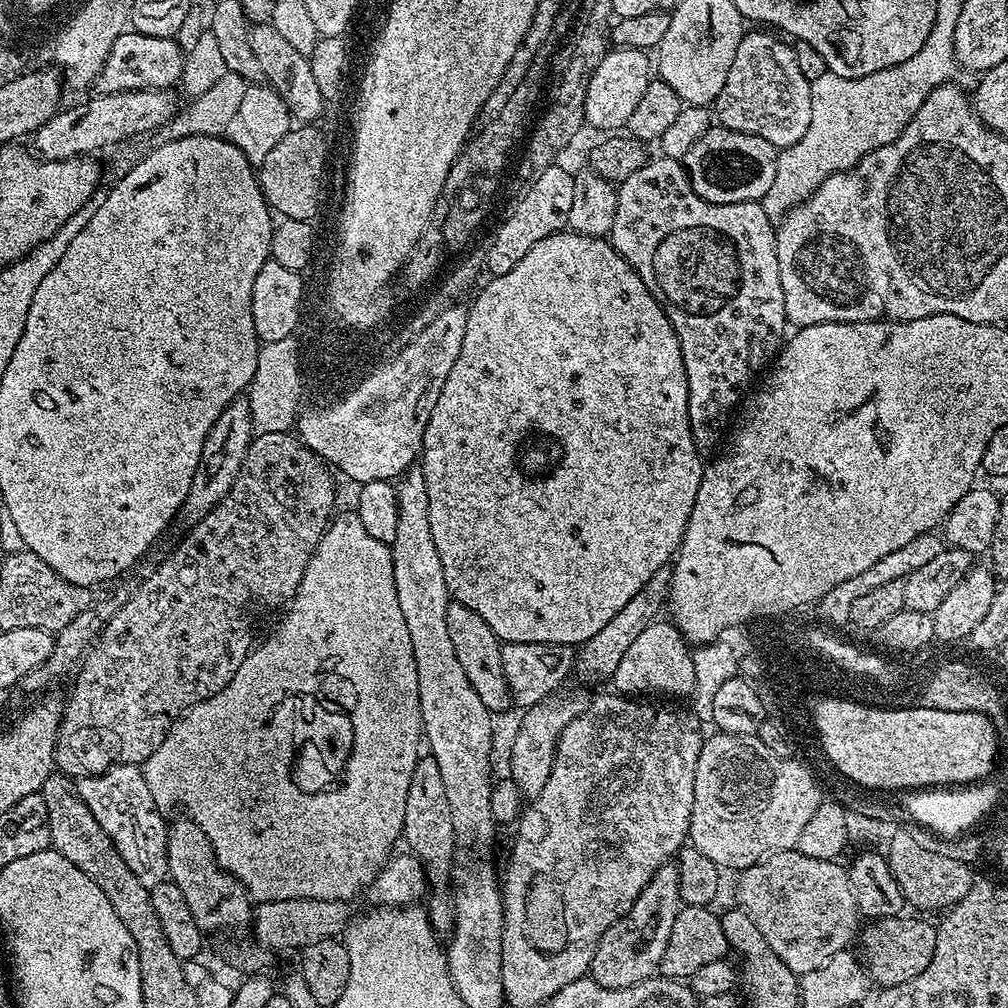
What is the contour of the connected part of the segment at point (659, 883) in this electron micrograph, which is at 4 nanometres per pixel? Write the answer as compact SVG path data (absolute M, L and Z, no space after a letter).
M672 862L663 864L654 874L654 878L646 882L634 906L630 906L627 914L618 918L618 922L614 922L614 926L610 926L606 934L602 934L594 950L590 969L591 979L598 981L607 989L622 989L657 975L662 954L667 950L675 916L681 907L676 865Z

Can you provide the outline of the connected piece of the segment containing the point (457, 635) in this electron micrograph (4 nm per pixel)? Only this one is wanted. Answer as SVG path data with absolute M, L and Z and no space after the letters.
M455 602L449 603L446 610L446 630L450 634L450 642L454 645L454 654L458 654L458 662L462 670L466 670L466 678L470 678L470 686L478 698L482 698L482 706L486 706L489 712L499 714L508 707L513 707L512 692L506 682L506 674L502 670L502 654L499 636L490 630L490 626L477 612Z

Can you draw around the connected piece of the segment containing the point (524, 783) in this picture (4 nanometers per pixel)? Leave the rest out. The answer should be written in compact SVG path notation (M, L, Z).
M564 690L559 694L547 696L541 704L532 704L523 709L524 717L516 728L512 749L508 752L507 771L524 798L542 794L542 786L546 786L546 778L550 778L550 766L554 766L558 738L562 730L566 730L566 726L570 726L570 722L574 722L574 718L578 718L582 710L586 710L589 699L589 693Z

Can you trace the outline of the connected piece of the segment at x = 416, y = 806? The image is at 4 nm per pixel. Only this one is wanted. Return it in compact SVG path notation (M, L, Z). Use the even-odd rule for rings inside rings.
M430 758L417 759L414 766L414 774L410 778L410 790L406 794L406 814L404 815L402 840L403 843L409 844L407 847L410 849L410 852L420 860L420 864L424 867L424 872L427 876L427 883L430 885L432 891L426 900L428 921L432 923L432 927L436 929L437 933L451 933L452 898L448 891L452 879L452 855L456 849L456 843L454 842L454 821L450 818L450 801L446 798L446 786L442 783L442 774L438 770L438 762L434 762Z

